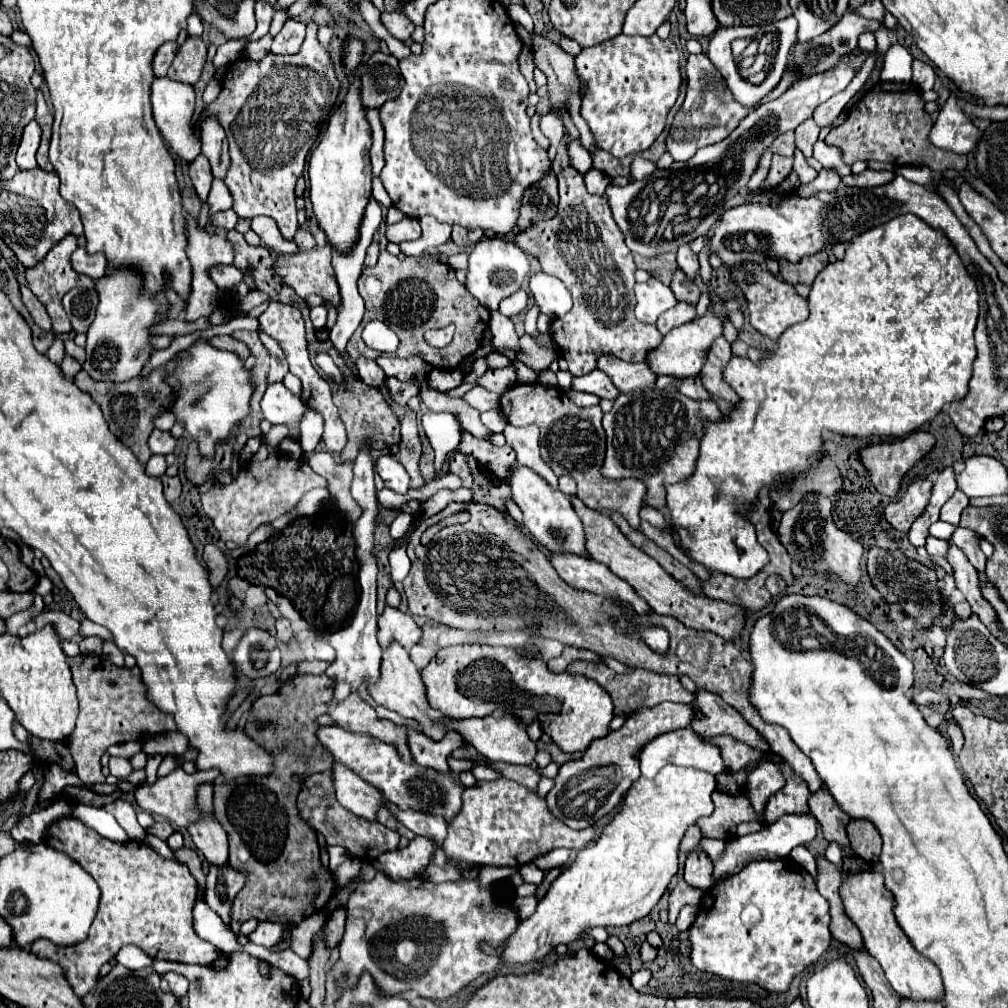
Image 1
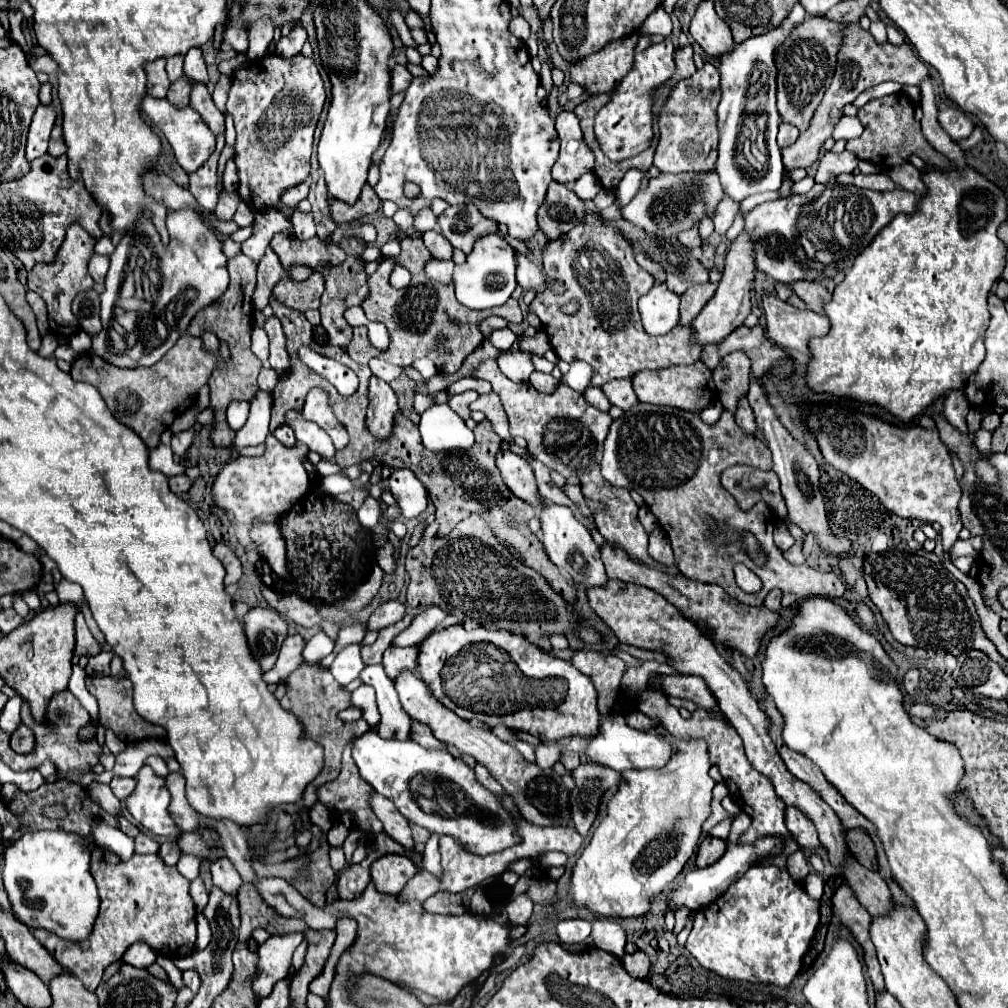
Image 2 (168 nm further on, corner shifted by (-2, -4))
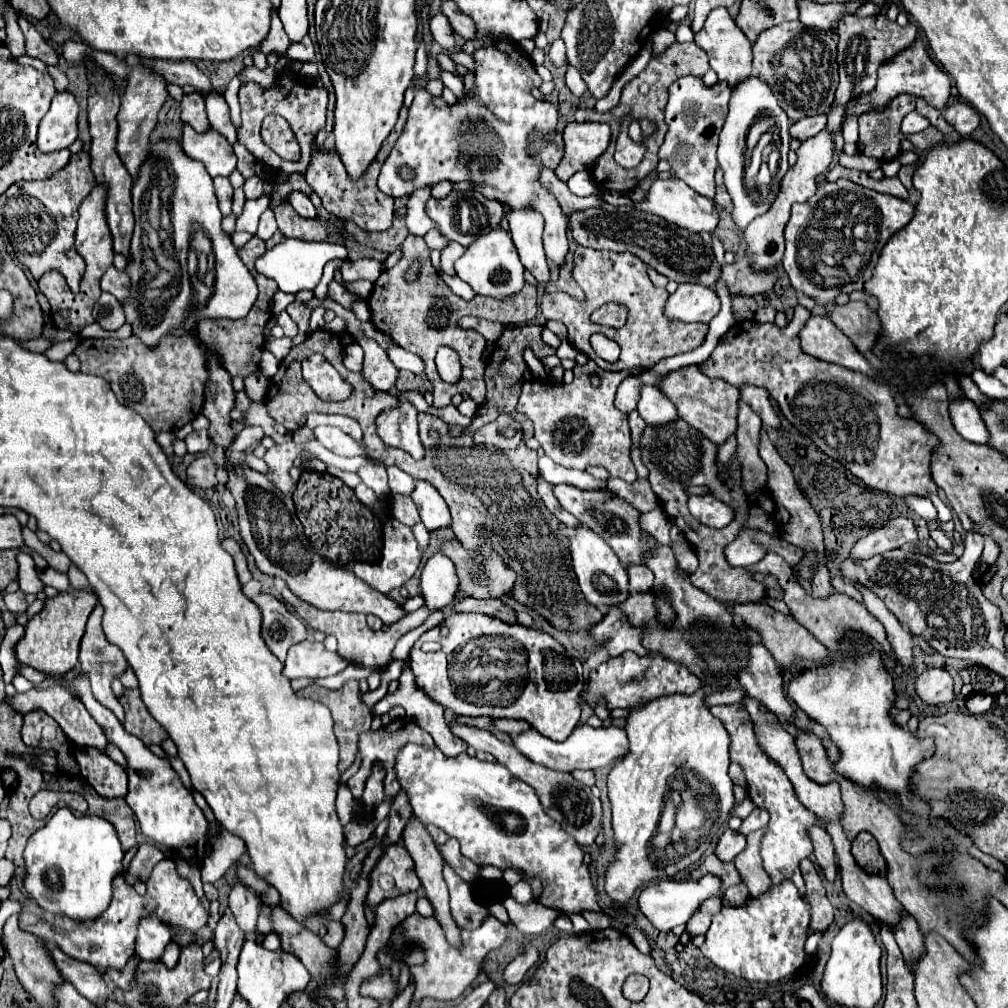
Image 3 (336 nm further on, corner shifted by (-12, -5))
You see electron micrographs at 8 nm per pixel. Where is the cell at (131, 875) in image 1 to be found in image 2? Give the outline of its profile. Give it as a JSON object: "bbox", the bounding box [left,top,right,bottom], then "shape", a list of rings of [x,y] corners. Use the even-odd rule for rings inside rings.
{"bbox":[34,843,196,991],"shape":[[[88,843],[88,851],[90,851],[90,873],[98,885],[98,893],[102,899],[100,913],[98,913],[92,935],[82,943],[70,943],[70,941],[58,939],[54,933],[48,933],[48,931],[34,931],[38,941],[42,941],[42,945],[48,949],[48,953],[52,953],[52,957],[64,969],[68,969],[74,977],[78,977],[86,985],[86,989],[94,991],[98,987],[98,983],[102,981],[104,969],[112,961],[118,961],[124,955],[124,951],[136,941],[148,943],[158,955],[168,957],[168,959],[186,957],[186,955],[194,953],[196,909],[194,909],[192,897],[190,897],[190,881],[184,875],[180,875],[176,867],[166,865],[158,855],[134,855],[130,861],[122,861],[110,849],[94,845],[94,843]]]}

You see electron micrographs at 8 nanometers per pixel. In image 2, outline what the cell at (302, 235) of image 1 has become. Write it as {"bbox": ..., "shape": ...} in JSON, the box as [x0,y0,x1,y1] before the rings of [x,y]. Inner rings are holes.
{"bbox":[290,209,316,241],"shape":[[[298,209],[294,211],[294,215],[290,217],[292,225],[294,225],[294,233],[298,237],[302,237],[302,241],[306,241],[306,237],[314,237],[316,235],[316,225],[312,221],[310,213],[300,213]]]}

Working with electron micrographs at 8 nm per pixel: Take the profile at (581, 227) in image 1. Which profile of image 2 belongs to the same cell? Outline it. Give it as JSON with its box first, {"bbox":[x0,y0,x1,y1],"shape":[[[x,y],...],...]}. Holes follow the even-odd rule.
{"bbox":[530,209,702,387],"shape":[[[588,209],[584,213],[584,227],[574,227],[570,233],[546,243],[542,247],[542,265],[548,277],[566,283],[566,293],[556,297],[552,291],[544,291],[535,297],[530,309],[540,317],[542,329],[562,361],[584,361],[592,367],[592,385],[600,387],[642,369],[690,365],[700,359],[702,349],[690,343],[691,325],[676,326],[660,337],[652,337],[642,329],[638,299],[652,289],[654,277],[634,261],[630,243],[622,239],[618,229],[604,223],[600,211]],[[570,301],[580,303],[574,315],[560,309]]]}

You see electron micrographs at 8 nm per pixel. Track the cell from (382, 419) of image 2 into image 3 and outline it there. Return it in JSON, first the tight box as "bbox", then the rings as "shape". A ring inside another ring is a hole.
{"bbox":[376,400,424,460],"shape":[[[400,400],[400,404],[396,408],[384,410],[378,420],[376,420],[376,428],[380,438],[384,438],[384,442],[388,446],[396,446],[406,450],[414,460],[422,460],[424,458],[424,446],[420,442],[418,436],[418,420],[416,420],[418,412],[410,402]]]}

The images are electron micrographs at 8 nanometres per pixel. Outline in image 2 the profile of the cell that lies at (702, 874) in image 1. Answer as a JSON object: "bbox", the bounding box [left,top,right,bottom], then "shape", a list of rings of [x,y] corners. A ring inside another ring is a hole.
{"bbox":[696,837,726,867],"shape":[[[706,837],[702,841],[702,845],[700,845],[700,849],[698,849],[696,867],[708,867],[710,863],[718,861],[724,851],[726,851],[726,841],[714,839],[714,837]]]}

